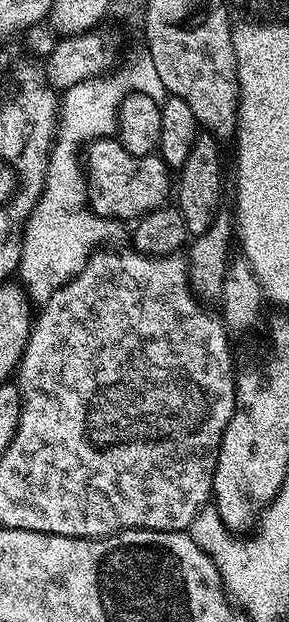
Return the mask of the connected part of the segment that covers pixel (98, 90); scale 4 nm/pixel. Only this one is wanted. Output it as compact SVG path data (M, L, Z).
M145 53L135 59L120 75L108 73L97 79L86 79L81 85L73 85L62 92L55 142L51 148L51 160L41 197L25 220L21 232L21 261L17 272L18 282L32 304L42 305L80 271L87 258L102 248L111 245L119 235L120 224L114 219L103 219L91 210L87 202L87 177L81 152L86 144L95 139L106 139L116 134L115 126L119 106L130 91L145 93L162 100L165 92L153 61Z

